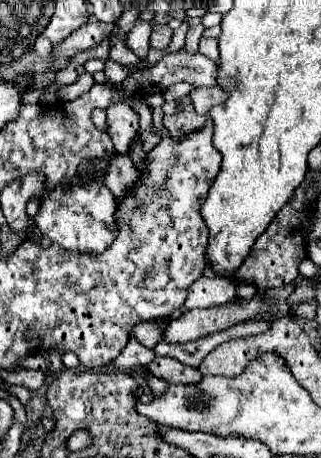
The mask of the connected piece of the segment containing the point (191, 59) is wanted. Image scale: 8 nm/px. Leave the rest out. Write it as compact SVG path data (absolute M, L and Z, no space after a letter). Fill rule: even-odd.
M179 49L175 53L167 53L155 67L141 71L135 71L129 79L121 83L127 95L139 91L143 87L145 93L161 93L169 85L179 81L189 81L195 87L201 85L215 85L217 83L217 63L207 59L205 55L189 55L185 49Z

